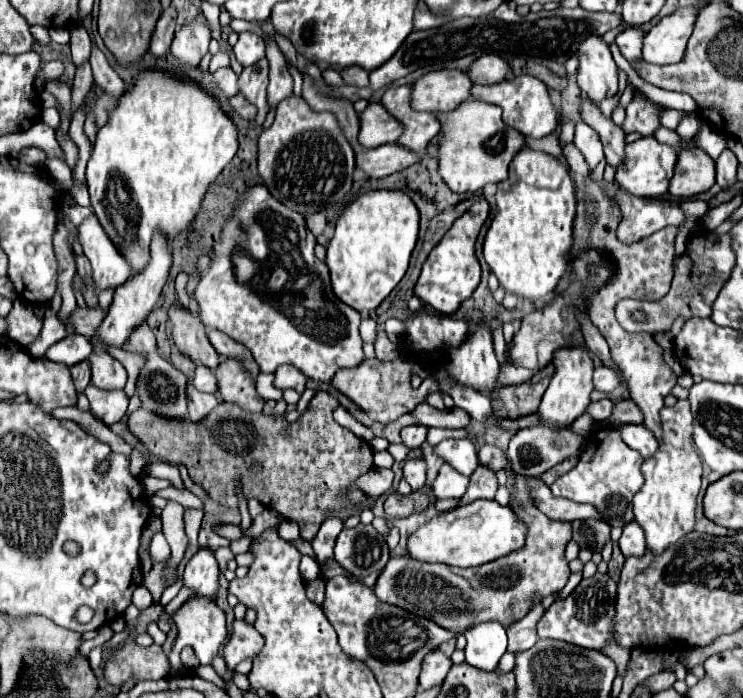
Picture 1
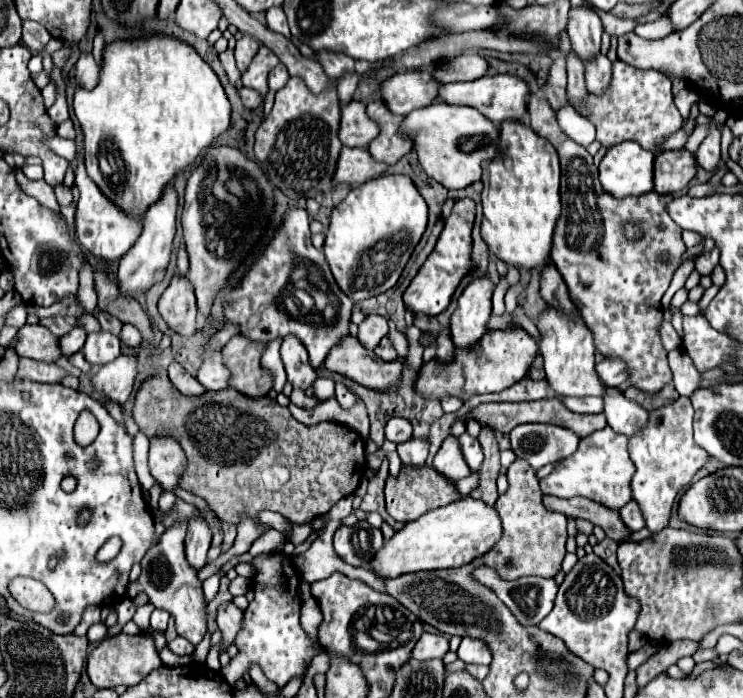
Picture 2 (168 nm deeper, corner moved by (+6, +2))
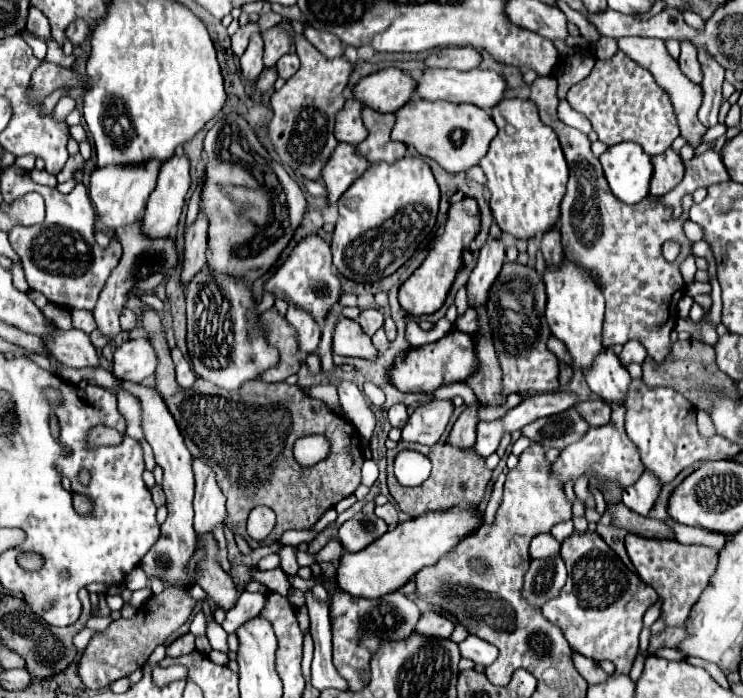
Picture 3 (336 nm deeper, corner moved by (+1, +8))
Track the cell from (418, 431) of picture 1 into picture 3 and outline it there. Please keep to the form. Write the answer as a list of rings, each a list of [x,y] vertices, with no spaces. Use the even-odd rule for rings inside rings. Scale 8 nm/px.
[[[395,404],[389,408],[389,422],[391,426],[395,428],[403,428],[407,424],[407,418],[409,418],[409,412],[403,404]]]

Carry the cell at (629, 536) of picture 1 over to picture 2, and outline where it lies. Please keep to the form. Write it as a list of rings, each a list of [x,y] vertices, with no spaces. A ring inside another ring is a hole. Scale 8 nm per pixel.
[[[630,500],[622,510],[620,510],[620,518],[622,522],[626,524],[626,528],[630,532],[638,532],[644,528],[644,518],[642,518],[642,512],[638,508],[638,504],[634,500]]]

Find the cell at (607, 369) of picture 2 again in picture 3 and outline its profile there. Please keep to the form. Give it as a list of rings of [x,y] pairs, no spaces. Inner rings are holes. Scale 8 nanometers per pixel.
[[[631,340],[631,342],[627,342],[625,346],[623,346],[623,352],[621,352],[621,362],[625,364],[625,366],[629,366],[631,362],[637,362],[637,364],[641,364],[643,360],[645,360],[645,348],[643,348],[643,344],[639,344],[637,340]]]

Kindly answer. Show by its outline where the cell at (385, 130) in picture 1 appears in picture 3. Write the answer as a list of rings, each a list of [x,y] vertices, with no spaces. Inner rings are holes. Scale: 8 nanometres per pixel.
[[[349,98],[345,102],[345,108],[337,112],[337,118],[335,118],[335,138],[337,142],[347,142],[347,144],[353,144],[357,146],[359,142],[365,140],[367,136],[367,130],[363,126],[363,120],[361,120],[361,102],[355,100],[355,98]]]

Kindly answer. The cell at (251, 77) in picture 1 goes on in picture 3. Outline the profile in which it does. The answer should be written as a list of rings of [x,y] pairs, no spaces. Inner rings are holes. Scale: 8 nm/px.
[[[273,26],[273,28],[265,30],[263,42],[265,42],[265,54],[263,54],[265,66],[273,66],[283,54],[295,52],[293,38],[281,26]]]

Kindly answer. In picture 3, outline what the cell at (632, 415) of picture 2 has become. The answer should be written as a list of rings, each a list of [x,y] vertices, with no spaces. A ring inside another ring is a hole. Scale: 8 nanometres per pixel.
[[[605,348],[605,352],[595,356],[595,364],[591,364],[591,372],[583,372],[583,374],[591,392],[595,392],[599,398],[603,398],[609,404],[611,402],[623,404],[631,376],[611,348]]]

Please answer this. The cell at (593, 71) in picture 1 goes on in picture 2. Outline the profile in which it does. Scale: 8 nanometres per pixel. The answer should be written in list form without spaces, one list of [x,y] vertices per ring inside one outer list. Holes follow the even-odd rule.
[[[572,8],[568,20],[568,36],[572,42],[572,52],[582,58],[582,62],[590,62],[600,54],[600,38],[602,38],[602,22],[600,16],[588,8]]]

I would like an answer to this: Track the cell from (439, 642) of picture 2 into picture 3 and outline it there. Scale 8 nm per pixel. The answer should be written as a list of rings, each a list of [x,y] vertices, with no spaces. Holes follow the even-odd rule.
[[[435,610],[423,612],[419,618],[419,624],[417,624],[417,632],[427,634],[427,636],[439,636],[439,638],[449,638],[453,628],[455,628],[455,624],[447,616],[443,616]]]

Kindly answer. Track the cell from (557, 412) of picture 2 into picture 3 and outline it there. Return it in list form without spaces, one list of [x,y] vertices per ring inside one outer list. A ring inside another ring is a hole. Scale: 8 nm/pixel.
[[[597,398],[597,400],[579,402],[575,408],[591,426],[603,426],[603,424],[609,424],[609,420],[611,420],[611,410],[605,400]]]

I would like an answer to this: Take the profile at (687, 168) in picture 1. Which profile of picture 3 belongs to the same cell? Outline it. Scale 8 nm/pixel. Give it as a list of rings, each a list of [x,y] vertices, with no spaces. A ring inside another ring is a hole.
[[[667,148],[659,156],[653,156],[653,178],[651,178],[649,194],[657,198],[667,194],[683,180],[683,174],[685,174],[683,160],[671,148]]]

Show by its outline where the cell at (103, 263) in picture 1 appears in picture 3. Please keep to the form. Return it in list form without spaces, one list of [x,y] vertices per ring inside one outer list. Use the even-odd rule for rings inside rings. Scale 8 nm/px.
[[[151,160],[151,164],[143,164],[143,168],[119,168],[119,164],[109,164],[107,168],[93,170],[89,182],[89,198],[97,212],[97,230],[107,230],[113,234],[117,228],[139,220],[145,212],[147,198],[155,188],[159,168],[161,164]]]

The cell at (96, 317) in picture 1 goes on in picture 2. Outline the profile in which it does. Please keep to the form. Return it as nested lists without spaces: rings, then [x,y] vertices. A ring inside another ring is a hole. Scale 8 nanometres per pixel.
[[[98,312],[96,314],[96,318],[98,318],[98,322],[100,322],[100,326],[102,326],[102,330],[106,330],[106,332],[110,332],[110,334],[118,334],[120,332],[120,328],[122,328],[122,322],[118,320],[118,318],[114,318],[114,316],[110,316],[108,312]]]

